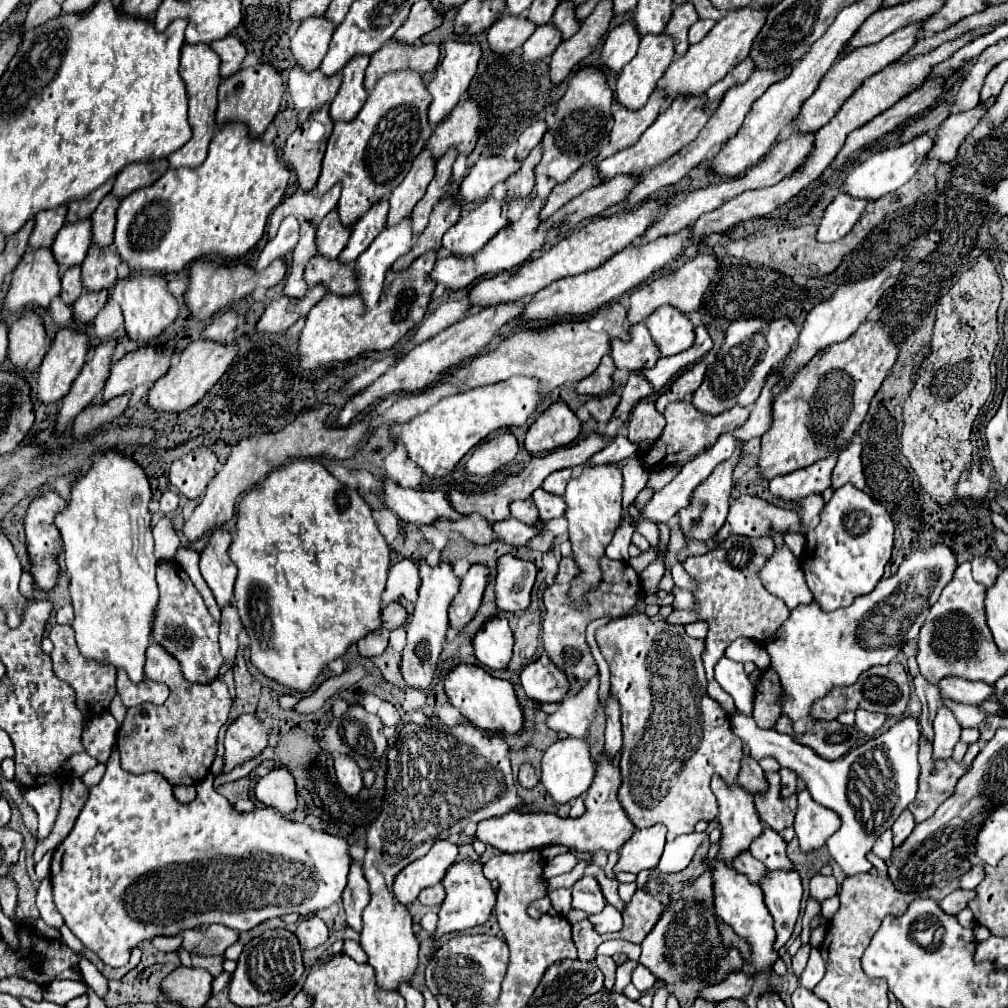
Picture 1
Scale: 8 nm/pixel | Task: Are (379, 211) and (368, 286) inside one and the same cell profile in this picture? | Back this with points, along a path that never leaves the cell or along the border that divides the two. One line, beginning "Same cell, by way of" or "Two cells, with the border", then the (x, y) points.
Two cells, with the border (351, 265), (371, 245), (371, 242), (374, 240), (374, 237), (377, 237), (378, 233), (381, 233), (382, 229), (385, 228), (386, 225)

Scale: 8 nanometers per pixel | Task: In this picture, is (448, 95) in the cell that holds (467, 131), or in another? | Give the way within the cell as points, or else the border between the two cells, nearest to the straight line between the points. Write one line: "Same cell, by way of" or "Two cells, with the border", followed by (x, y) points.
Two cells, with the border (433, 128), (437, 126), (437, 124), (440, 124), (453, 111), (453, 108), (456, 108), (457, 104), (466, 96)

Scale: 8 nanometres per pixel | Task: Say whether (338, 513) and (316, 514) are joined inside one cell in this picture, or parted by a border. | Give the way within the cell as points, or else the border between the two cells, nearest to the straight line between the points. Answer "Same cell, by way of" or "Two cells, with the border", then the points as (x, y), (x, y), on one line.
Same cell, by way of (323, 519)

